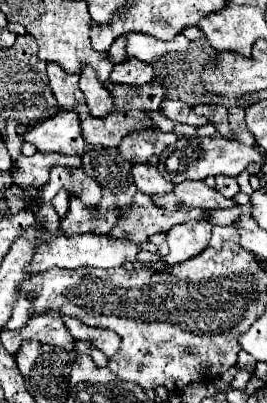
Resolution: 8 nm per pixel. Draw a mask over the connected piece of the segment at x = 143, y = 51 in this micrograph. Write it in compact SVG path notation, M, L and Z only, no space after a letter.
M129 33L127 37L127 51L131 57L153 63L153 59L159 59L163 55L185 55L189 51L189 39L179 33L171 41L161 41L145 33Z

